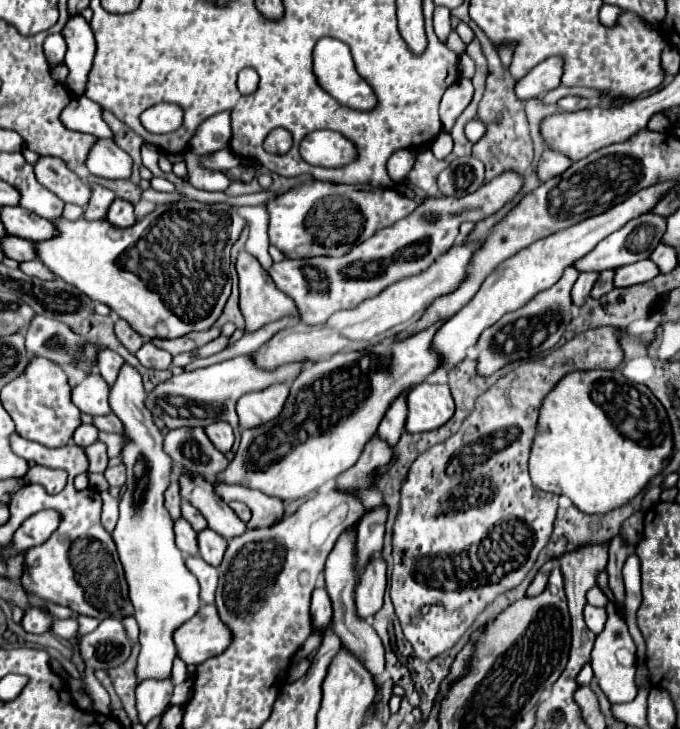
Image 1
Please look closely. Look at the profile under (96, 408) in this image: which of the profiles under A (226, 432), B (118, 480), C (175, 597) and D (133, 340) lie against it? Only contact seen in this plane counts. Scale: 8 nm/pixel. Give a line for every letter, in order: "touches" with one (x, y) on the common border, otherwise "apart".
A: apart
B: apart
C: touches (108, 400)
D: apart

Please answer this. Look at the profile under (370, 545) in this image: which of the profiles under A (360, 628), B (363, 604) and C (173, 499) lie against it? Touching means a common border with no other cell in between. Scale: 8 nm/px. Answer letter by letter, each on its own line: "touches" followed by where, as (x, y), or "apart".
A: touches (355, 549)
B: touches (369, 561)
C: apart

